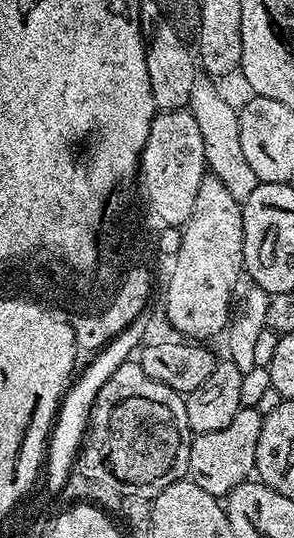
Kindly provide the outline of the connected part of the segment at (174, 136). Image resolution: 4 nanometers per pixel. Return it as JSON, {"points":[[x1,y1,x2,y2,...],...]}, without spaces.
{"points":[[190,108,173,111,156,112,153,123,149,127,149,139,145,139,145,147,139,156,137,181,143,184,143,197,147,205,164,221,164,226,181,227,193,215,193,203,197,200,197,191,201,188,201,179,208,176,205,159,205,139,201,137,201,127,197,127,197,119]]}

